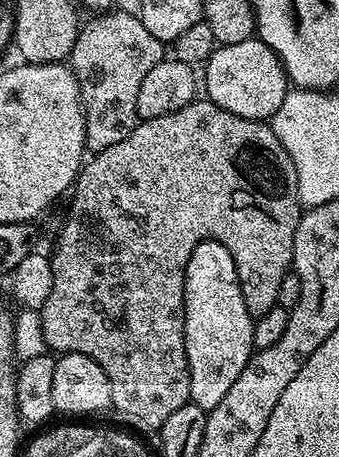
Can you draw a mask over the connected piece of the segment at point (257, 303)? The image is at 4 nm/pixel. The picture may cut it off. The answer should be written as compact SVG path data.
M196 98L173 114L139 122L123 141L117 142L117 146L109 146L94 153L79 169L70 196L68 224L59 232L55 252L50 253L53 266L53 294L49 294L49 302L45 302L45 306L38 309L41 326L45 329L47 347L55 354L76 352L93 358L93 362L97 362L97 366L105 370L111 383L111 402L114 411L119 411L129 423L135 424L136 433L158 433L165 418L169 418L169 414L174 414L176 410L181 410L181 406L185 406L191 399L187 355L183 341L183 271L187 268L193 250L202 240L221 242L221 246L229 250L236 262L241 262L243 297L249 314L252 318L269 314L269 310L273 310L279 303L281 278L285 278L285 274L292 271L293 238L301 215L297 194L297 170L293 170L293 162L289 154L285 154L285 146L277 142L277 134L273 134L270 123L229 114L229 110L221 110L221 106L209 99Z

